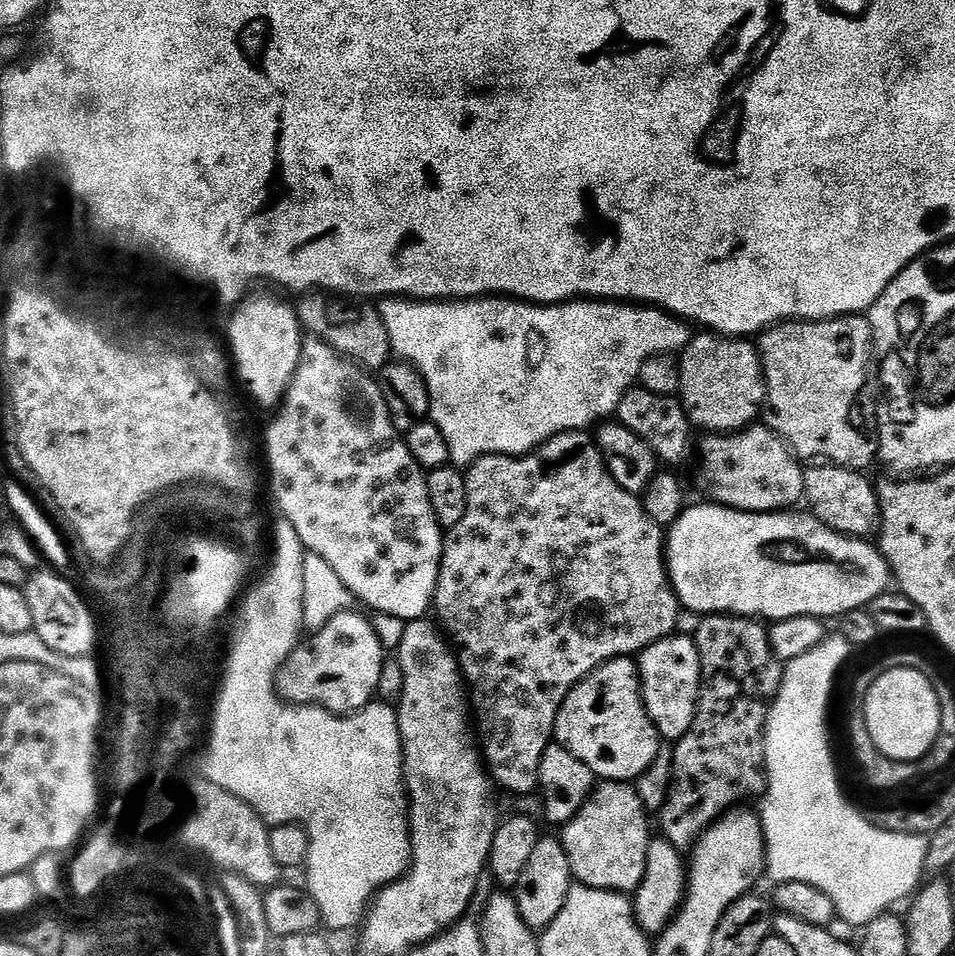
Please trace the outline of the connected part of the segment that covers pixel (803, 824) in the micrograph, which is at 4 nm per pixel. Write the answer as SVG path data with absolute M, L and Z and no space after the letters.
M835 634L836 636L829 635L826 639L821 642L818 646L814 646L814 650L810 650L806 654L802 654L802 658L794 658L793 660L787 661L786 667L784 668L784 676L780 680L780 689L778 690L778 694L776 695L776 700L772 704L772 708L768 711L768 725L764 728L764 767L766 769L766 791L762 797L762 803L764 803L764 809L759 809L758 815L760 817L760 822L763 826L763 836L764 836L764 846L765 846L765 871L767 879L771 879L771 883L777 884L785 884L786 882L805 882L805 884L814 886L815 889L822 890L824 894L828 898L830 898L831 902L835 906L836 915L840 916L844 921L849 922L850 925L854 925L857 928L863 928L868 925L870 922L874 920L876 917L880 917L885 915L891 908L890 906L894 905L896 902L906 898L909 899L921 885L925 875L925 862L926 862L926 854L928 848L929 839L925 836L914 835L914 834L898 834L897 831L886 831L882 830L880 827L876 827L873 824L869 823L867 815L862 811L855 812L854 809L848 805L848 800L844 797L844 792L840 789L840 780L836 777L836 764L832 761L832 748L828 745L828 699L832 696L832 687L836 684L836 675L840 672L840 667L843 666L844 663L848 660L848 655L851 652L854 652L853 645L850 643L847 636L843 634Z

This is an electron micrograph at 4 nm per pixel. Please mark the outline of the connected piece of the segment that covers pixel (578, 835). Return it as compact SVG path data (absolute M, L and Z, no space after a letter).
M604 782L593 791L580 811L573 816L569 824L563 825L558 839L564 845L566 858L570 862L573 881L585 884L587 888L601 888L607 892L635 893L642 882L646 870L646 850L650 833L648 833L648 809L644 807L642 798L631 783Z

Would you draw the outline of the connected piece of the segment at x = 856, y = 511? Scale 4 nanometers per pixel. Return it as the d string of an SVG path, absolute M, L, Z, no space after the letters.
M827 462L817 463L815 466L804 468L804 500L807 511L818 518L830 530L841 532L843 536L855 536L857 538L868 538L877 531L880 522L880 498L874 484L867 480L865 473L860 470L842 468L839 464Z

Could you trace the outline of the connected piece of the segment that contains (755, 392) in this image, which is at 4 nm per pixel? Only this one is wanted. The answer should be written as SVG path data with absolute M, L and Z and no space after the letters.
M696 334L678 359L682 374L678 399L697 429L705 428L708 434L740 432L761 419L766 385L755 343L719 334Z

